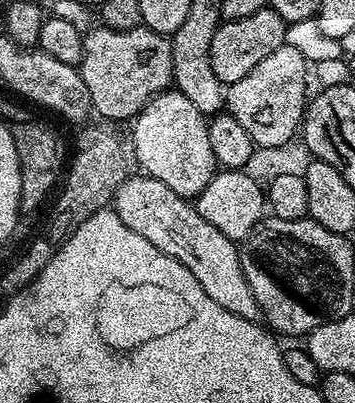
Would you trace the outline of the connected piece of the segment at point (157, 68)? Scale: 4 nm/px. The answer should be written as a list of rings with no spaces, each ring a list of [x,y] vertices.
[[[146,27],[133,31],[88,28],[83,35],[83,57],[77,68],[89,91],[91,109],[108,121],[127,121],[172,84],[171,43],[164,34]]]

